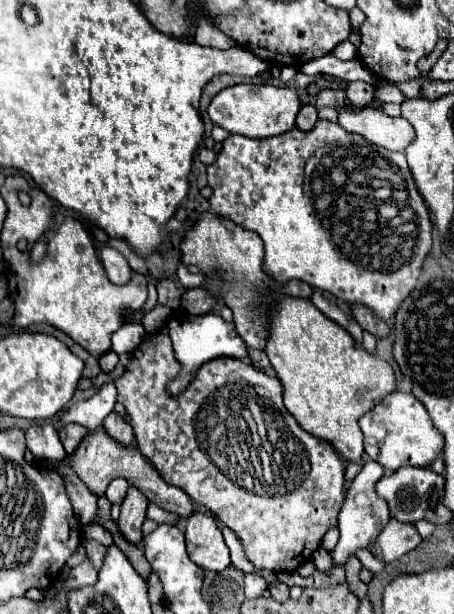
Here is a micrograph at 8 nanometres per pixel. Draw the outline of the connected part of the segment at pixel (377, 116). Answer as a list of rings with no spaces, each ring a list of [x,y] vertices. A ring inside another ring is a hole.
[[[347,106],[339,110],[339,124],[347,132],[361,134],[369,142],[383,146],[387,150],[405,150],[413,140],[413,126],[405,118],[393,118],[385,114],[381,108],[353,108]]]

